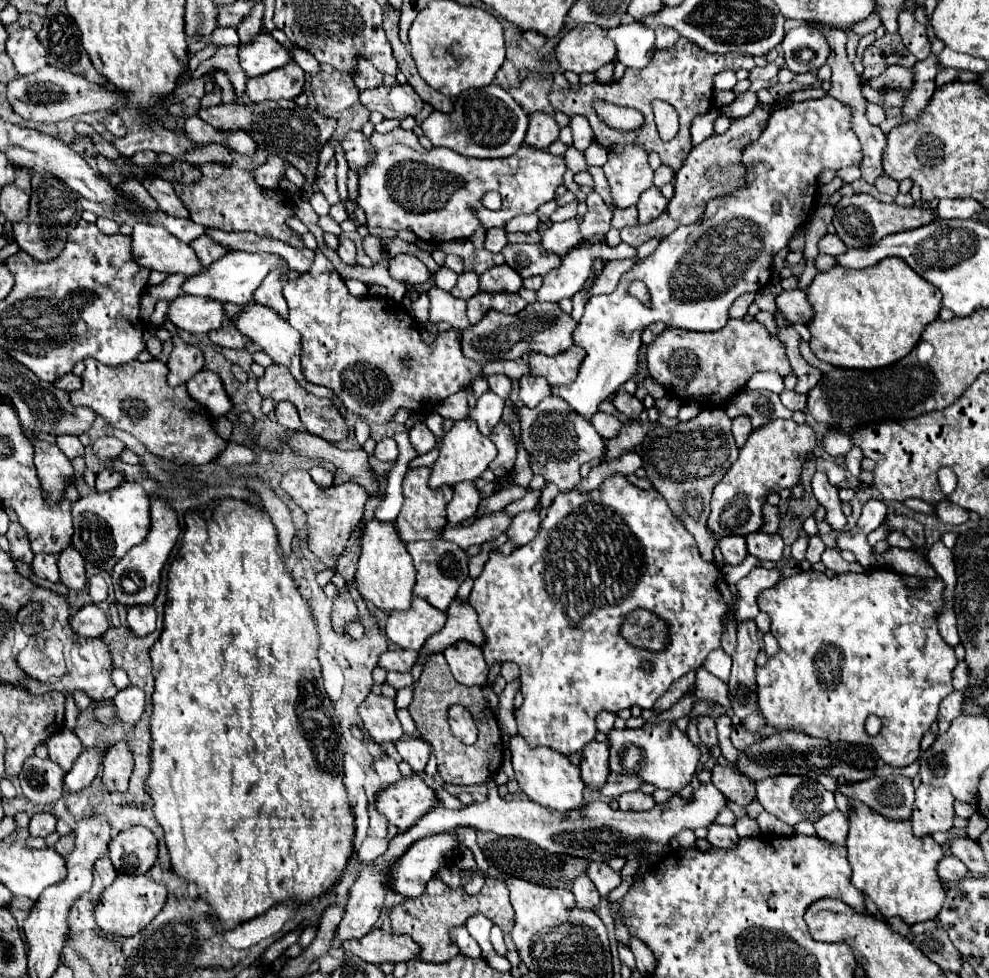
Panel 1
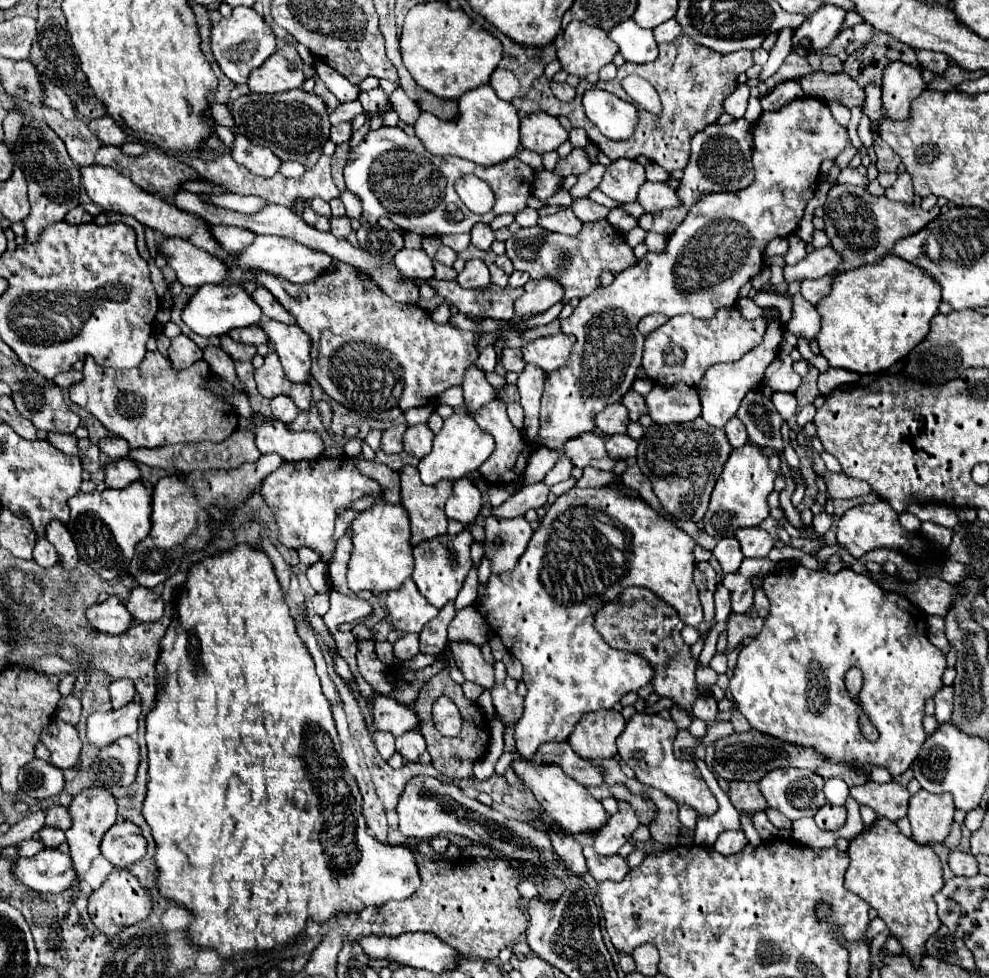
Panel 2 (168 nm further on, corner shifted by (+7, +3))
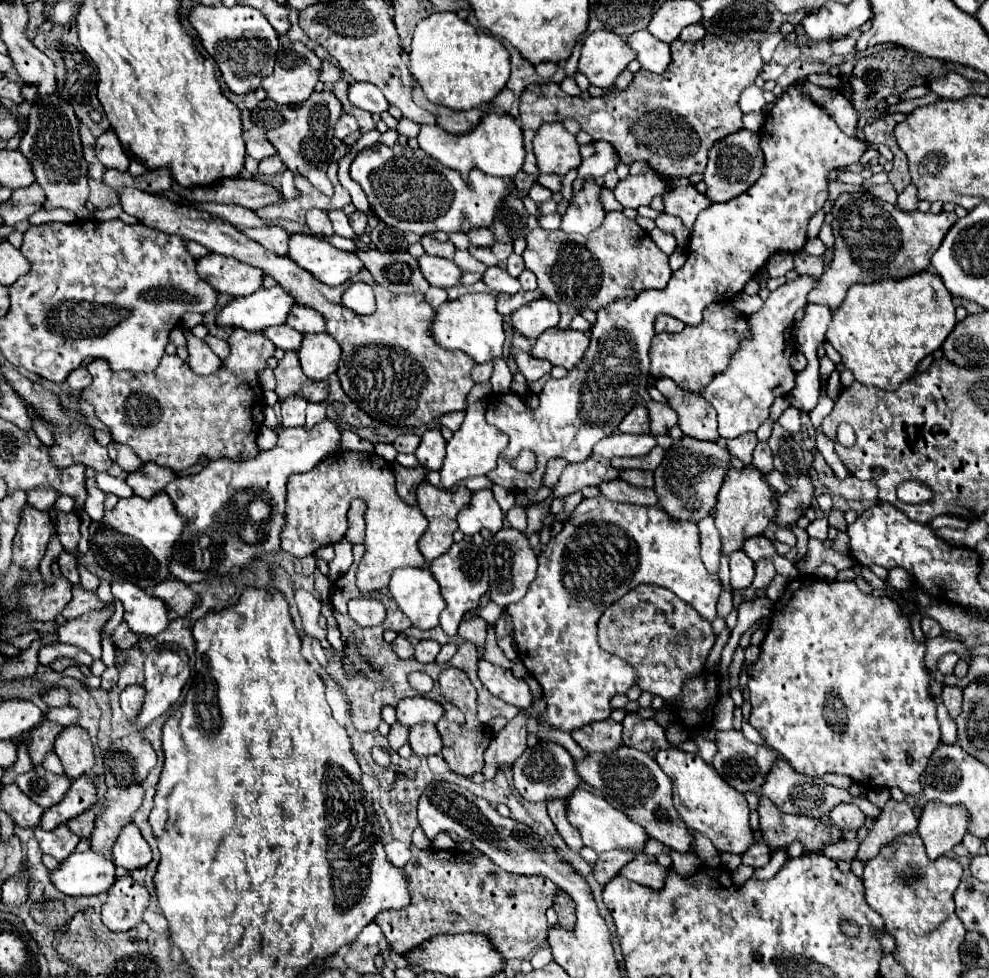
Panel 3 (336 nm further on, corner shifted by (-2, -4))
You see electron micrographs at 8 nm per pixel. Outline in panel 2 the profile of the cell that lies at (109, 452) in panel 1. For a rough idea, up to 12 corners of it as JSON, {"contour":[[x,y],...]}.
{"contour":[[122,437],[100,439],[98,447],[112,459],[126,457],[130,447]]}

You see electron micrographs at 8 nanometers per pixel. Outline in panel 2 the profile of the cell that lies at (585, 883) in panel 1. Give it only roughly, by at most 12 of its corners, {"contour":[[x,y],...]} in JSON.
{"contour":[[550,835],[566,871],[586,875],[582,847],[570,835]]}

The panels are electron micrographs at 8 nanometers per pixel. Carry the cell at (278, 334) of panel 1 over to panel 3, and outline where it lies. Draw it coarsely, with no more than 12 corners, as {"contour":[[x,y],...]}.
{"contour":[[305,334],[303,372],[325,380],[337,370],[341,346],[329,334]]}

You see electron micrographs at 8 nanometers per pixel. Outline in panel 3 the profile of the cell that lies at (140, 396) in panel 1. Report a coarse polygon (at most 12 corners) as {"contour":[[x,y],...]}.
{"contour":[[235,328],[219,372],[87,368],[81,398],[143,462],[253,458],[275,344]]}

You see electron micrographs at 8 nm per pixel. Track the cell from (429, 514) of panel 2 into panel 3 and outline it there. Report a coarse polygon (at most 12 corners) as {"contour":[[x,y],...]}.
{"contour":[[419,484],[429,520],[419,550],[429,564],[451,548],[457,514],[471,490]]}

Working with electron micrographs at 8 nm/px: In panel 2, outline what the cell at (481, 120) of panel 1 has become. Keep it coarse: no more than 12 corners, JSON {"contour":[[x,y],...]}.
{"contour":[[490,85],[458,99],[456,119],[420,113],[432,155],[486,167],[516,155],[518,109]]}

